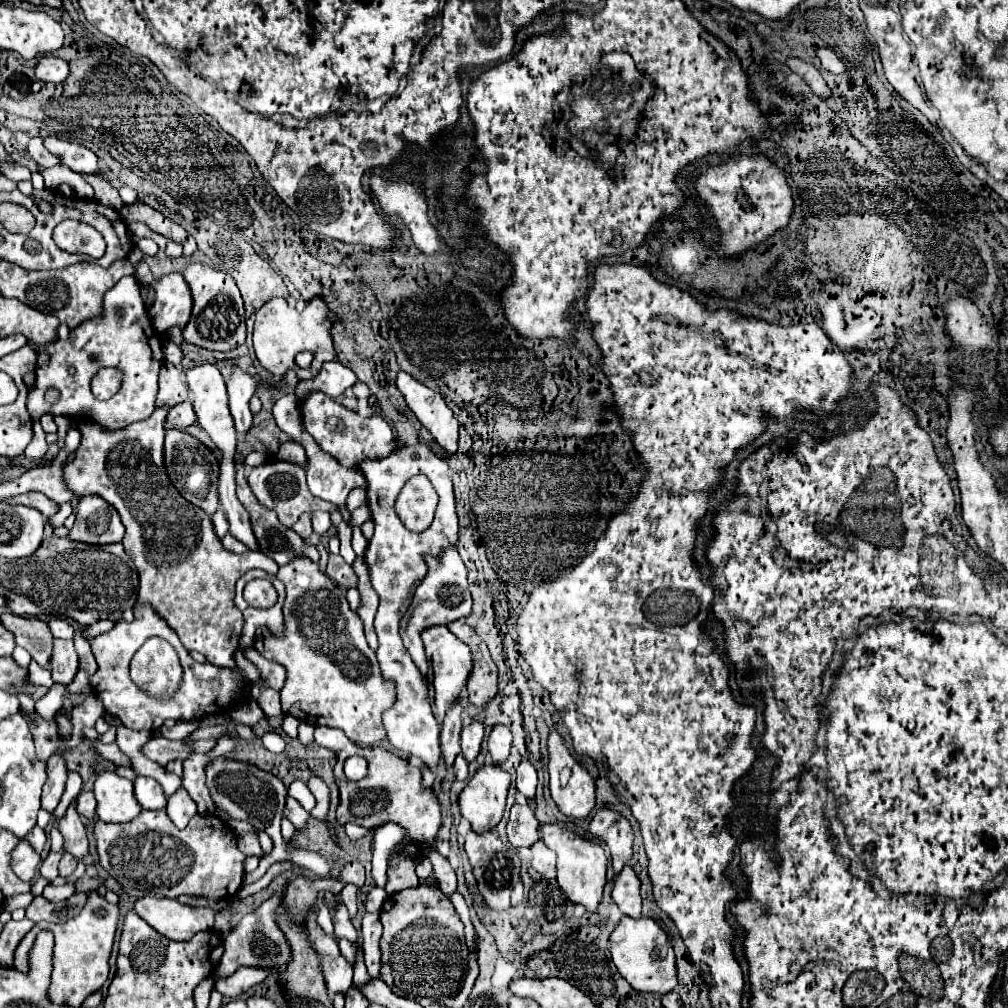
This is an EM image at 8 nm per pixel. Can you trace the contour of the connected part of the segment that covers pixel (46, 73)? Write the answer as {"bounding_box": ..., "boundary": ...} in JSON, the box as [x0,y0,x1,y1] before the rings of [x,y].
{"bounding_box":[35,56,69,84],"boundary":[[[45,56],[45,58],[41,58],[41,62],[35,68],[35,76],[45,82],[55,82],[55,84],[65,82],[69,76],[69,64],[61,58]]]}

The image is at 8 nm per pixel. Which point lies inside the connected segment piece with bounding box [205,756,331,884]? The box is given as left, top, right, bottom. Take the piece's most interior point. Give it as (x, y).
(248, 793)

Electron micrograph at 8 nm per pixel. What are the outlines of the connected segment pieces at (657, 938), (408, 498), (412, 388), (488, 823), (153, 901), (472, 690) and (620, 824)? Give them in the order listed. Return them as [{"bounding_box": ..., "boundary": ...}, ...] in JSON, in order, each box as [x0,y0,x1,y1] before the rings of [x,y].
[{"bounding_box":[611,916,677,996],"boundary":[[[623,916],[621,924],[611,934],[611,956],[619,974],[637,992],[655,992],[663,996],[677,986],[677,966],[673,946],[667,934],[651,918]]]},{"bounding_box":[395,476,439,532],"boundary":[[[413,476],[402,488],[395,510],[403,524],[413,532],[423,532],[431,526],[439,496],[425,476]]]},{"bounding_box":[397,372,457,454],"boundary":[[[407,372],[397,374],[397,388],[405,396],[409,408],[419,422],[435,436],[435,440],[451,454],[457,452],[457,418],[445,404],[443,396],[417,382]]]},{"bounding_box":[459,766,509,834],"boundary":[[[483,766],[469,780],[467,788],[459,796],[459,812],[463,818],[467,818],[471,822],[473,832],[485,834],[485,832],[491,832],[499,824],[503,810],[505,810],[507,788],[509,788],[509,774],[499,766]]]},{"bounding_box":[133,896,215,940],"boundary":[[[143,896],[135,902],[133,910],[159,934],[169,940],[189,940],[197,932],[213,930],[215,910],[203,906],[187,906],[171,898]]]},{"bounding_box":[447,620,497,706],"boundary":[[[465,620],[453,622],[447,628],[473,652],[473,670],[467,682],[469,702],[475,706],[485,706],[497,694],[497,666],[491,660],[485,642],[475,634],[475,630]]]},{"bounding_box":[589,808,633,874],"boundary":[[[603,808],[593,816],[593,820],[589,824],[589,832],[591,832],[593,840],[601,840],[609,848],[613,868],[619,874],[633,856],[631,824],[619,812]]]}]

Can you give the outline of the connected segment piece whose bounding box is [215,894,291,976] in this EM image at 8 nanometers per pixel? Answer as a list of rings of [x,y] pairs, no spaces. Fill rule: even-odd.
[[[273,894],[267,902],[263,902],[255,912],[249,912],[243,916],[243,920],[231,930],[231,934],[223,940],[223,956],[219,964],[215,966],[217,976],[231,976],[241,966],[253,966],[253,968],[269,968],[283,972],[291,962],[291,946],[285,938],[285,934],[275,924],[275,910],[279,908],[279,894]]]

